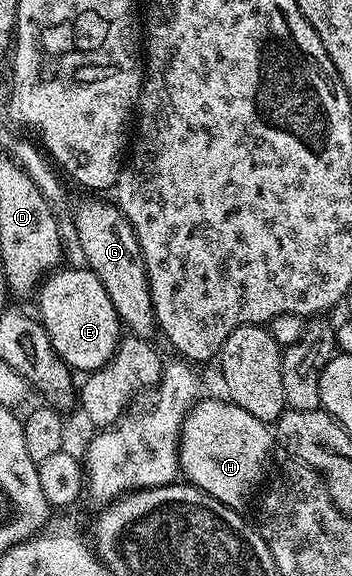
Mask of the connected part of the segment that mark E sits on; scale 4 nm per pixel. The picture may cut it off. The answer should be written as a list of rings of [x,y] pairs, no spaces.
[[[60,267],[48,273],[37,290],[38,297],[37,320],[45,327],[57,355],[72,371],[80,369],[80,374],[86,375],[109,363],[121,340],[121,322],[92,269]]]

